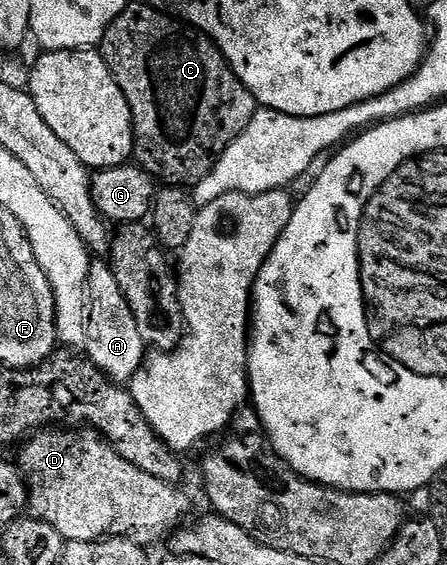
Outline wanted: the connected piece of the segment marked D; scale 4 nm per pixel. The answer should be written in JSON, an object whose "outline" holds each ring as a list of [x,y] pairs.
{"outline":[[[46,426],[41,430],[33,433],[21,445],[22,460],[20,459],[20,468],[24,473],[26,487],[28,489],[28,512],[35,520],[43,520],[48,522],[48,526],[52,526],[61,534],[63,541],[73,542],[79,540],[80,542],[88,542],[89,540],[105,540],[107,538],[121,538],[123,540],[130,540],[133,544],[140,544],[143,546],[151,546],[157,540],[165,541],[167,537],[178,531],[183,527],[186,515],[190,512],[190,500],[181,492],[181,487],[169,484],[166,480],[160,478],[152,478],[152,474],[144,474],[144,470],[140,470],[136,466],[132,466],[132,462],[128,462],[124,458],[120,458],[120,454],[116,454],[116,450],[111,446],[106,437],[94,431],[92,428],[85,426],[79,427],[77,430],[67,430],[62,426]]]}

